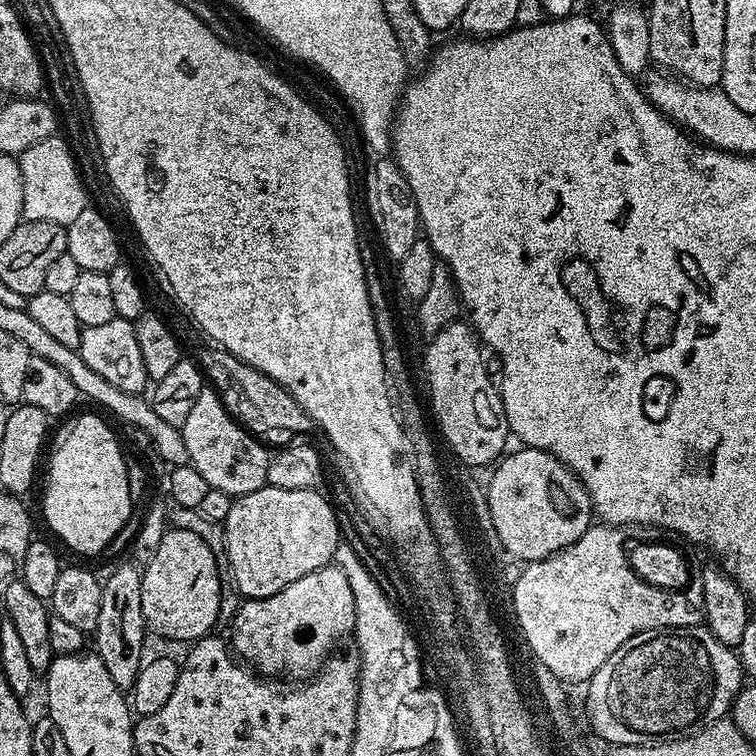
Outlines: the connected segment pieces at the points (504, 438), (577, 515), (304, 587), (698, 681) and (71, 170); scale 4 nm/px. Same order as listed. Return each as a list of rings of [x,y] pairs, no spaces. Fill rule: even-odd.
[[[460,323],[446,325],[427,341],[424,368],[428,371],[432,412],[445,442],[462,463],[480,468],[483,464],[491,465],[501,459],[502,453],[509,447],[510,433],[497,381],[493,373],[492,376],[488,373],[484,356],[480,353],[481,341],[471,323]]]
[[[527,446],[517,449],[517,452],[509,451],[491,469],[492,477],[486,481],[490,518],[493,519],[494,530],[510,557],[520,562],[545,560],[578,542],[578,538],[582,538],[582,534],[586,534],[586,530],[592,527],[592,499],[584,489],[583,482],[562,461],[554,458],[554,454]]]
[[[335,566],[314,570],[298,578],[298,582],[290,582],[290,586],[278,590],[278,594],[270,594],[270,598],[245,599],[243,603],[232,620],[230,648],[249,669],[255,670],[264,678],[311,677],[321,671],[324,661],[335,649],[332,647],[347,632],[349,635],[356,626],[354,590],[350,590],[350,582],[346,582],[346,574],[342,574],[342,570]]]
[[[707,627],[675,630],[646,630],[627,640],[587,681],[588,720],[605,740],[605,745],[659,744],[669,738],[679,738],[708,727],[715,720],[729,715],[746,677],[740,667],[739,655],[727,648]]]
[[[57,134],[30,146],[19,157],[22,174],[22,198],[28,214],[47,214],[52,218],[71,218],[89,207],[88,189],[84,187],[76,159],[68,149],[68,141]],[[65,216],[65,217],[64,217]]]

